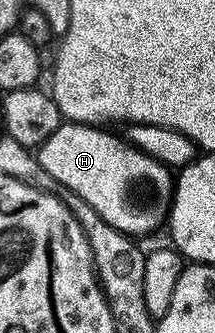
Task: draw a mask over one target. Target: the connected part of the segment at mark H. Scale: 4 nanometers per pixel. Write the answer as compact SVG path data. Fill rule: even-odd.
M64 121L62 126L37 148L41 168L65 184L105 224L113 224L123 234L151 234L166 223L171 209L173 174L153 156L138 150L130 142L110 134L110 129L85 122Z

